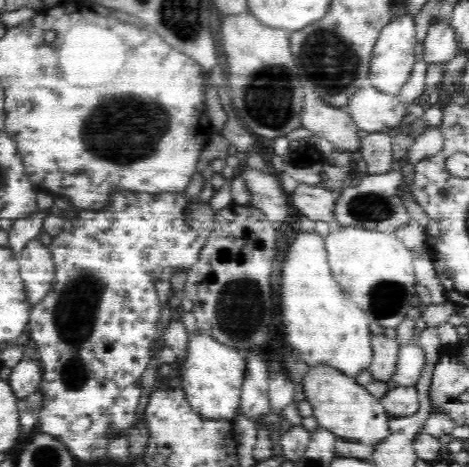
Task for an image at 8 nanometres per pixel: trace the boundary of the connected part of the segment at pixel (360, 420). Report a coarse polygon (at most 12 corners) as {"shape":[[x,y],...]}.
{"shape":[[330,366],[303,393],[319,427],[375,446],[390,435],[381,401]]}

